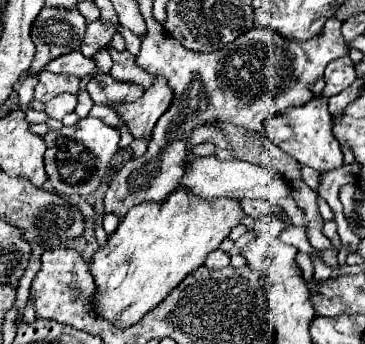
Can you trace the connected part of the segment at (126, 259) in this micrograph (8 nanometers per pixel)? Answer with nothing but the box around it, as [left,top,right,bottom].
[91,188,245,328]

